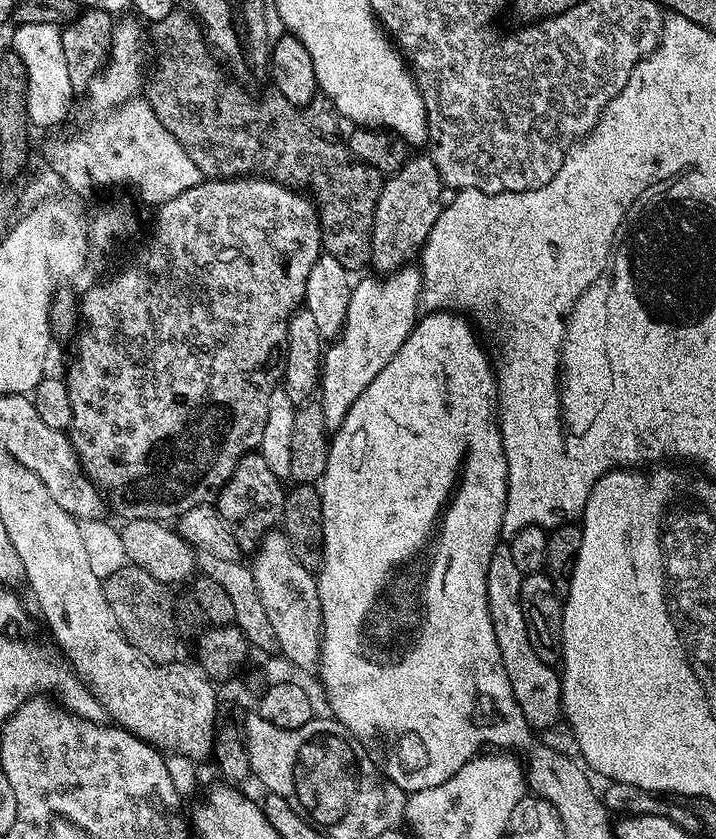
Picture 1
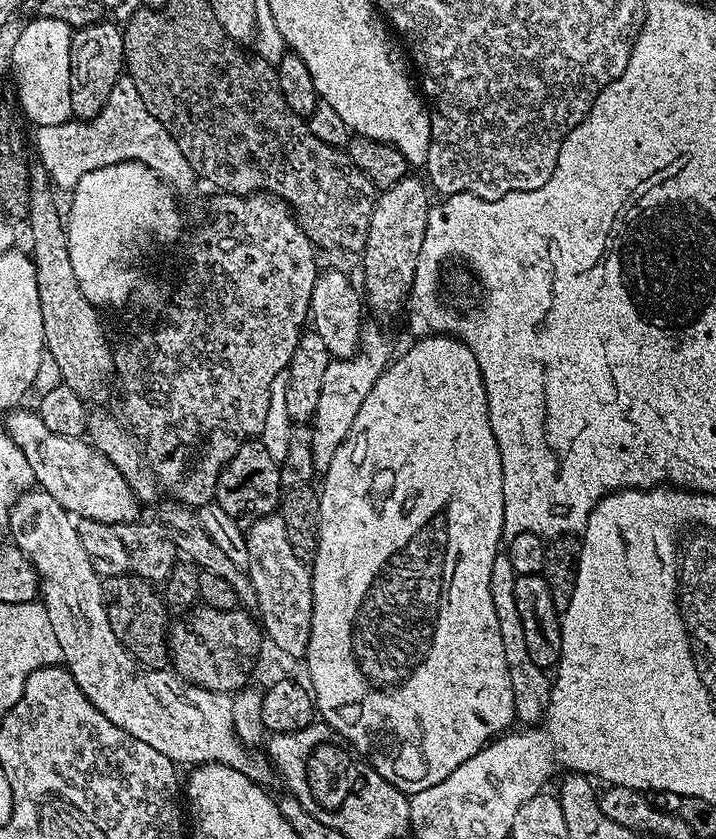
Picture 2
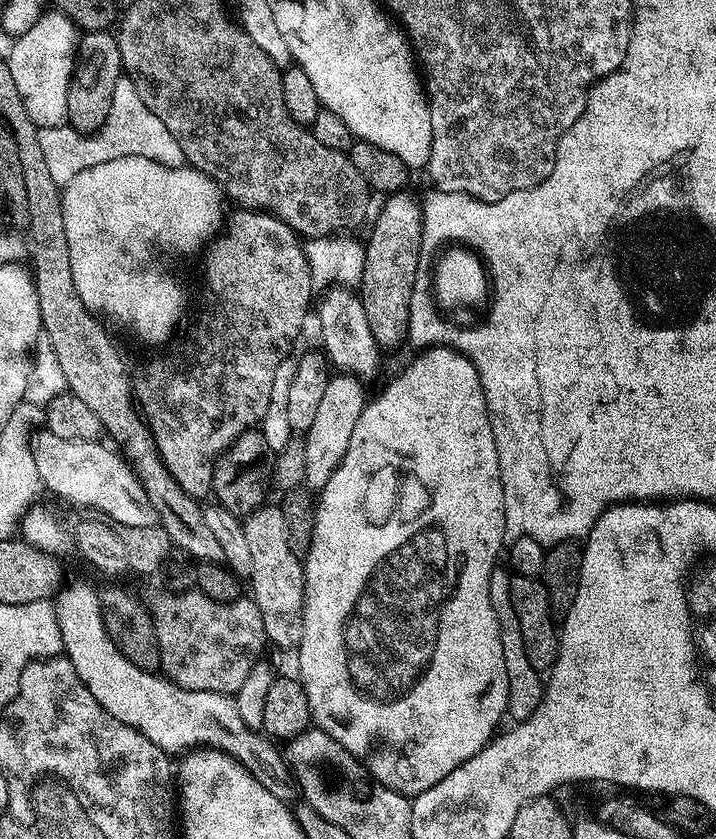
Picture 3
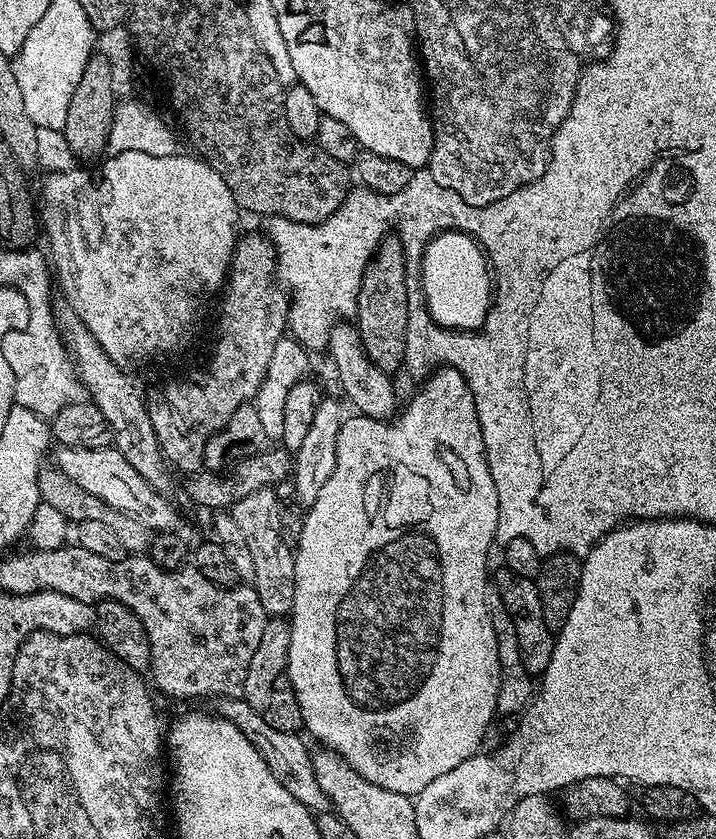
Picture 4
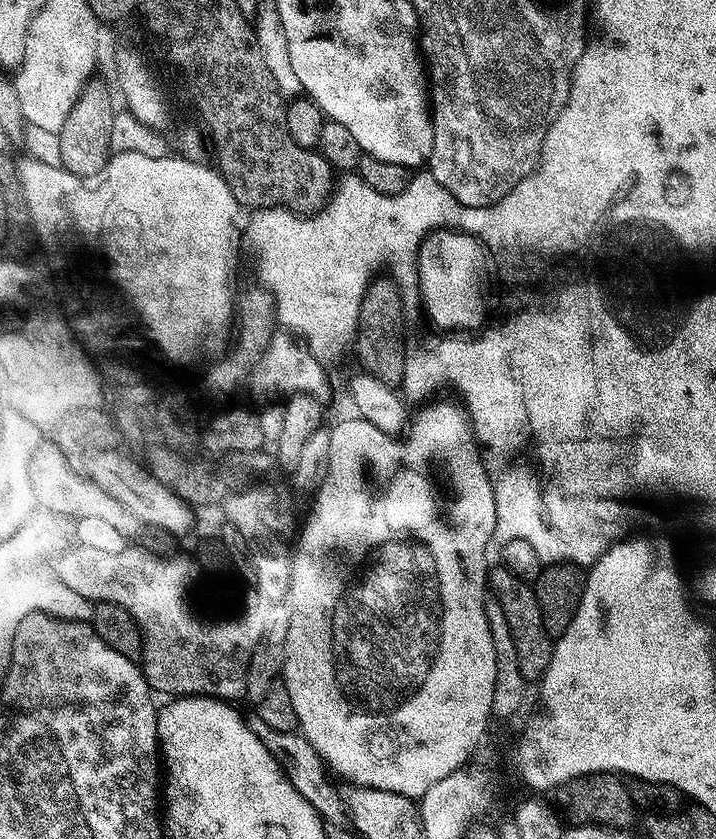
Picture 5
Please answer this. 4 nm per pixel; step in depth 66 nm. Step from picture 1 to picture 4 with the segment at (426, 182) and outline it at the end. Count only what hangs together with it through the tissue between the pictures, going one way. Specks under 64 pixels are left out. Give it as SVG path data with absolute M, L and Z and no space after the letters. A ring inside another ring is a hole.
M385 238L369 260L358 290L354 327L360 332L362 346L383 372L401 371L410 347L408 341L408 268L403 244L396 238Z

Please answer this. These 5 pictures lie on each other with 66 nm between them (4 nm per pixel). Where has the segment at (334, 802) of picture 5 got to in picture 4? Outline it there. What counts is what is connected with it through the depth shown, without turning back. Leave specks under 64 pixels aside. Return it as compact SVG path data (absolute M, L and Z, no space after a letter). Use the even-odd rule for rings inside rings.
M227 697L221 701L221 715L225 719L232 721L247 736L248 740L262 754L268 769L280 782L286 786L290 794L293 794L300 804L306 805L309 811L322 813L327 811L330 806L325 792L318 786L314 778L314 768L312 762L311 749L304 744L303 738L299 733L277 730L266 722L261 711L254 710L245 700L239 697Z

